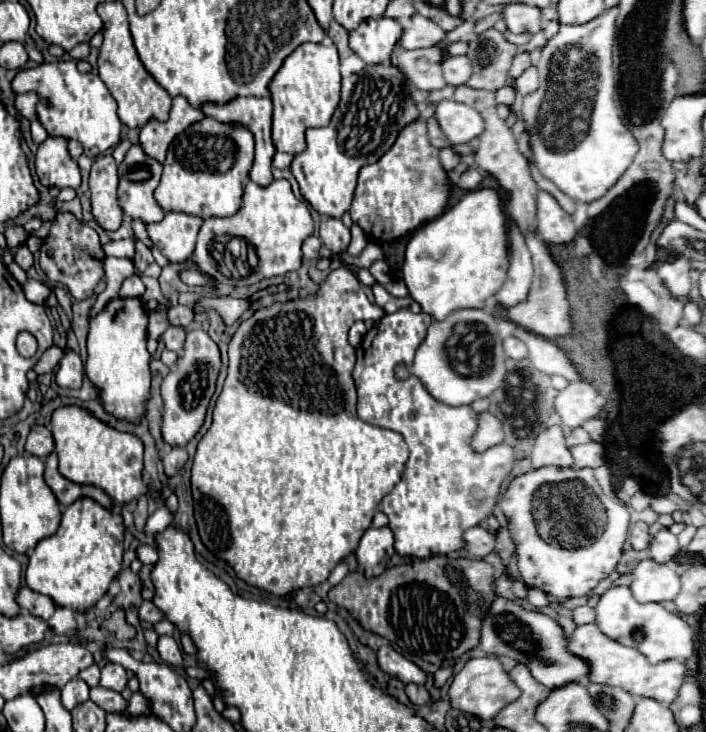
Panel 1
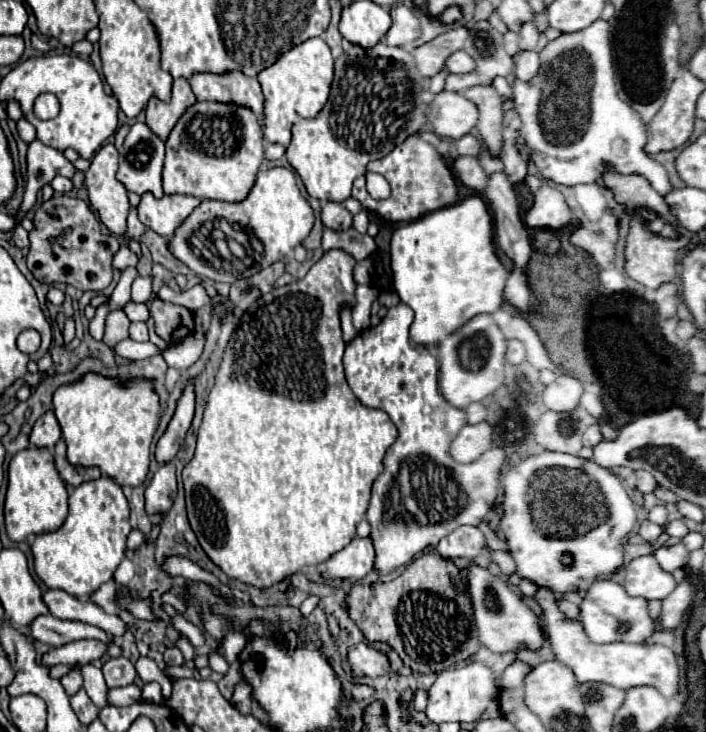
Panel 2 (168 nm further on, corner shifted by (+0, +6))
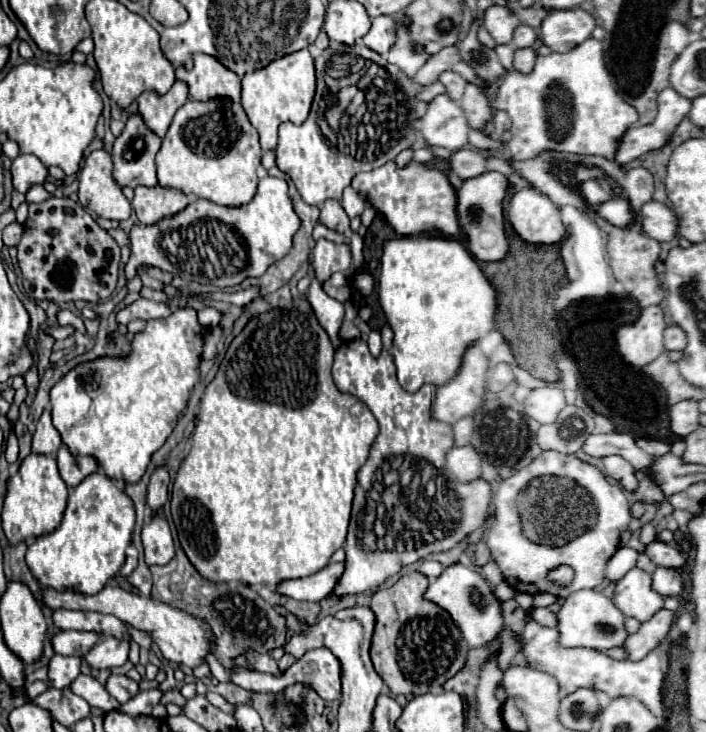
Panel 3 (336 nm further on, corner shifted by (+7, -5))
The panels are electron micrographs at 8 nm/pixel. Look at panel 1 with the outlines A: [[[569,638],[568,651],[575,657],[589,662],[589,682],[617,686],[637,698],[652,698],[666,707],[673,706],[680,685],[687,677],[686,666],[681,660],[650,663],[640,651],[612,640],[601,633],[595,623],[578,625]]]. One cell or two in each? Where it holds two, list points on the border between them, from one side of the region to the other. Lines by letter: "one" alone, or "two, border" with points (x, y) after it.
A: one

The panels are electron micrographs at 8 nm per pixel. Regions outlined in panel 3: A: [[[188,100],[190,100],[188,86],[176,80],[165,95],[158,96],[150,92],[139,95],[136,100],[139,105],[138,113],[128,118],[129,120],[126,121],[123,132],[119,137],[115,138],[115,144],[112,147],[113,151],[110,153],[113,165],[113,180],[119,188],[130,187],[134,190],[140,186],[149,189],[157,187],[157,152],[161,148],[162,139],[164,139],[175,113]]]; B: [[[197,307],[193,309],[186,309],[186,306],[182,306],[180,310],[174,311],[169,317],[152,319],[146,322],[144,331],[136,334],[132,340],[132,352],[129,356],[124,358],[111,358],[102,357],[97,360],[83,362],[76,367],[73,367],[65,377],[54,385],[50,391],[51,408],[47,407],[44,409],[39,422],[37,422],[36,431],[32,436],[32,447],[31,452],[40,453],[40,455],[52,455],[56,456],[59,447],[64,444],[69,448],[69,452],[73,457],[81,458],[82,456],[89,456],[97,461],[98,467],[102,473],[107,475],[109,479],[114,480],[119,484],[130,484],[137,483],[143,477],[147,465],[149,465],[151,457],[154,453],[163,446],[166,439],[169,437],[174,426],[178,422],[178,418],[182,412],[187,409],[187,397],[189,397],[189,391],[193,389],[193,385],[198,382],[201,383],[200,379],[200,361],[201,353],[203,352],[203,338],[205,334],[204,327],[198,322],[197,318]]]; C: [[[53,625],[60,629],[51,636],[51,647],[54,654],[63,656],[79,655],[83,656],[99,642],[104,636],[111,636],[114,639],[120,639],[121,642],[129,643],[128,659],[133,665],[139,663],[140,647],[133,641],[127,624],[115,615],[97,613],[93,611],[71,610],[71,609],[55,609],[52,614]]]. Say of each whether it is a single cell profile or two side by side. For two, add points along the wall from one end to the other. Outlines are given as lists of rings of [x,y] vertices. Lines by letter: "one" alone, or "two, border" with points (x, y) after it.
A: two, border (137, 114), (144, 124), (161, 139)
B: two, border (51, 407), (51, 422), (58, 432), (62, 443)
C: two, border (60, 630), (87, 630), (96, 633), (101, 638)

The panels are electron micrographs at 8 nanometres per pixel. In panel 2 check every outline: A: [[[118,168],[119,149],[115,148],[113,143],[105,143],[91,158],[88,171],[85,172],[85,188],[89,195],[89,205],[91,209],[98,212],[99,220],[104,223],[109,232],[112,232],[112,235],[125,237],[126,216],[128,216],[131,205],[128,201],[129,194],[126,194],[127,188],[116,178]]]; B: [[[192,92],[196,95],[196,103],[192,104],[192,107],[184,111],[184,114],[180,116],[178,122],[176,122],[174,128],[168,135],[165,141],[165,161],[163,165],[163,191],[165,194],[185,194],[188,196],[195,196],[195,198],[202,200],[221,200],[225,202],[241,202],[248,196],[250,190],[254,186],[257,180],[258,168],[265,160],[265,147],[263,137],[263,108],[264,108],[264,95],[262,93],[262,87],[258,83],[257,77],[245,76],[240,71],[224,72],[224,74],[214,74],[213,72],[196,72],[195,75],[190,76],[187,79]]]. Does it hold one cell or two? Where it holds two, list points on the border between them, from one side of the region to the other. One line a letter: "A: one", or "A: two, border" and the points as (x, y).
A: one
B: two, border (197, 101), (207, 99), (237, 103), (246, 106), (261, 120)

